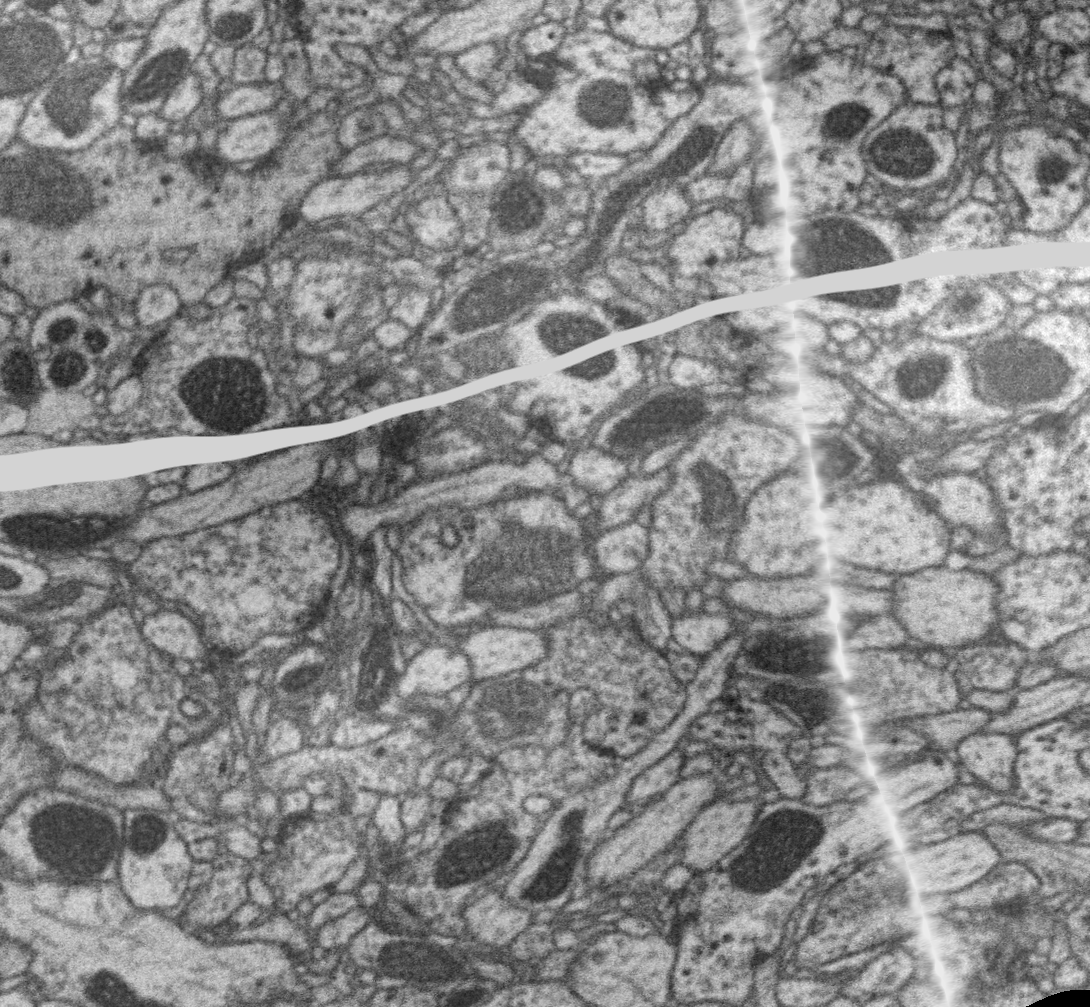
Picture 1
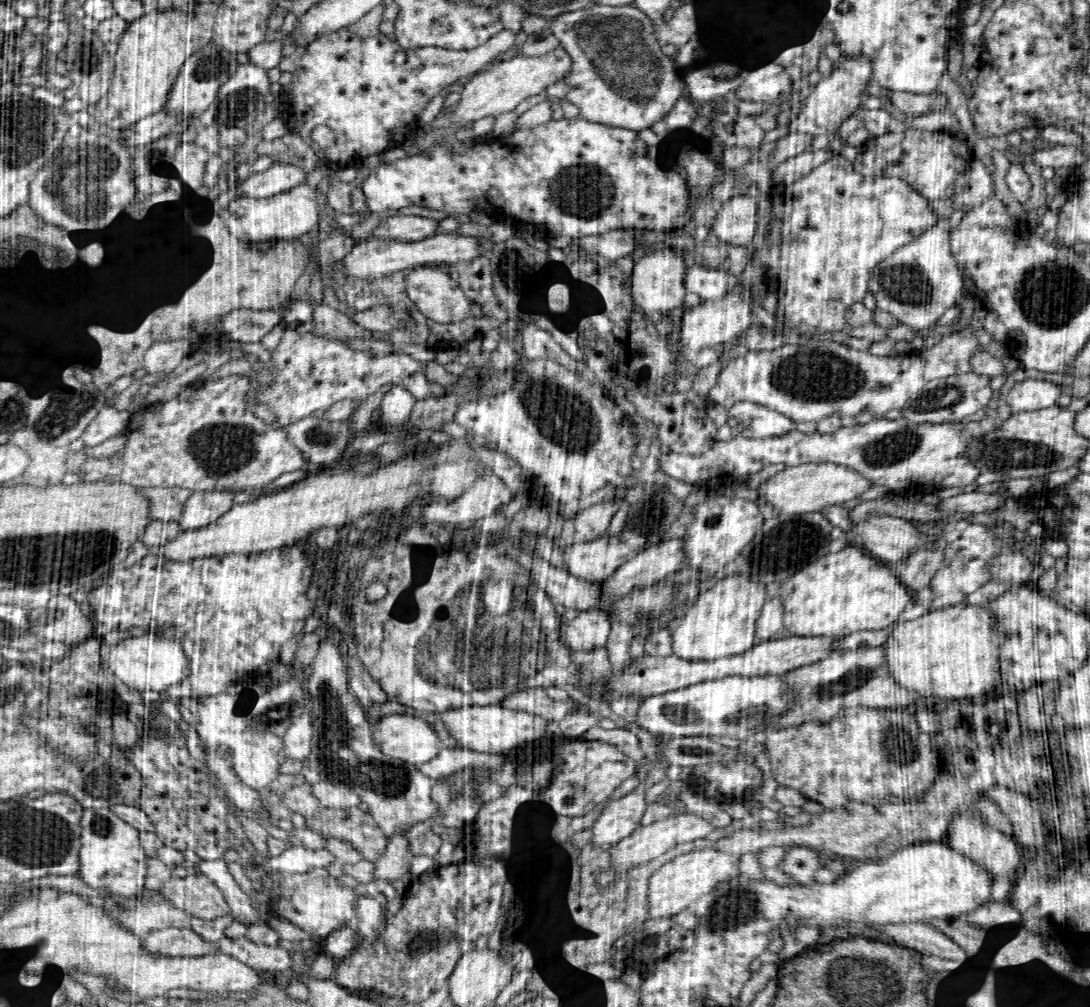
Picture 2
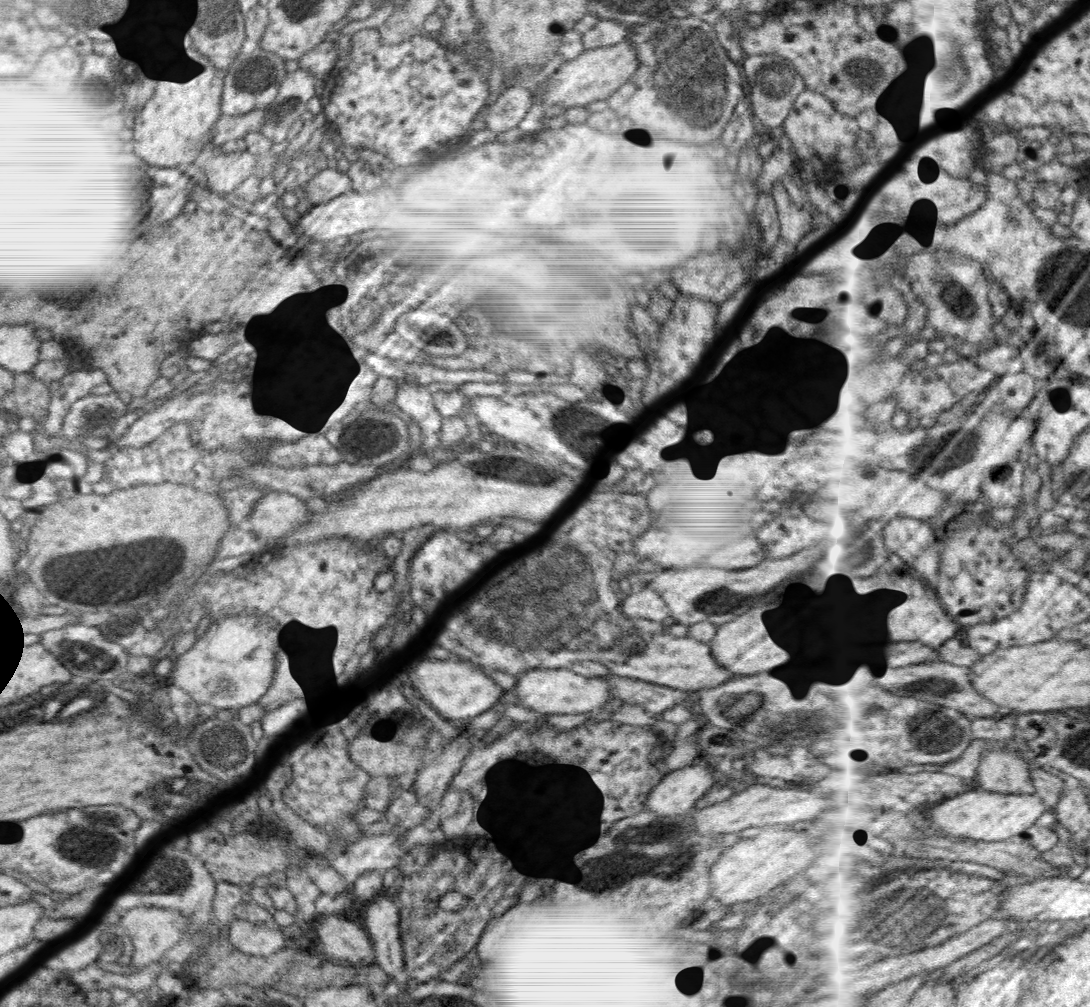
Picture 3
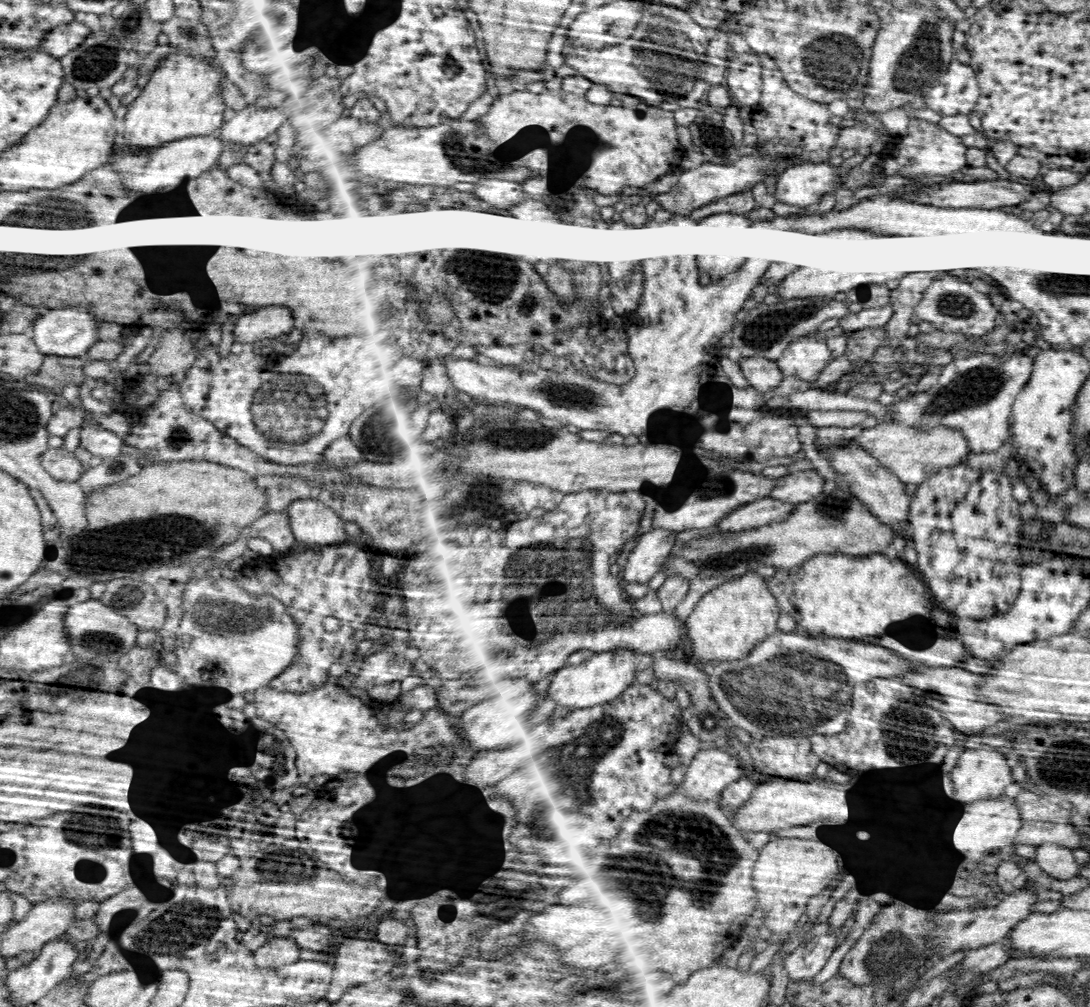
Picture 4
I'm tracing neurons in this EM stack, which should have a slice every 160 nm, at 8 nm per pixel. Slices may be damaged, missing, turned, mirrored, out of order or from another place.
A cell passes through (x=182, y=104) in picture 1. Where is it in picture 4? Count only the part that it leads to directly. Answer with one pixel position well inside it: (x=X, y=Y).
(x=252, y=126)

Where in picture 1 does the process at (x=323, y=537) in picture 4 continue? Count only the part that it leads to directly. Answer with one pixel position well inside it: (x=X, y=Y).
(x=204, y=474)

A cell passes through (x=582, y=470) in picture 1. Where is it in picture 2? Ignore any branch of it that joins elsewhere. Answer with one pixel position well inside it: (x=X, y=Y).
(x=647, y=521)

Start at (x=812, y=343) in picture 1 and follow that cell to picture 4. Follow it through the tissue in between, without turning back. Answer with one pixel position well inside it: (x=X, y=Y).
(x=766, y=377)

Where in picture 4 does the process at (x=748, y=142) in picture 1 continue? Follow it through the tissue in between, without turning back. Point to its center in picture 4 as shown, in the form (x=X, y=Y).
(x=801, y=186)

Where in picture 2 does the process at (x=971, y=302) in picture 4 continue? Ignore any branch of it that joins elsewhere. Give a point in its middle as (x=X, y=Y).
(x=920, y=284)

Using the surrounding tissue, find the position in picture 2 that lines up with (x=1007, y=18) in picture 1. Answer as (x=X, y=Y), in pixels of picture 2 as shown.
(x=1022, y=134)

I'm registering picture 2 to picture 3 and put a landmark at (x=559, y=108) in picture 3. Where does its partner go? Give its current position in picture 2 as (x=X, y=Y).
(x=511, y=101)

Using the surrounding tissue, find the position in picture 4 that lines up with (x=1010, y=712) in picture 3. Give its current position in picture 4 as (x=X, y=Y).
(x=984, y=724)

